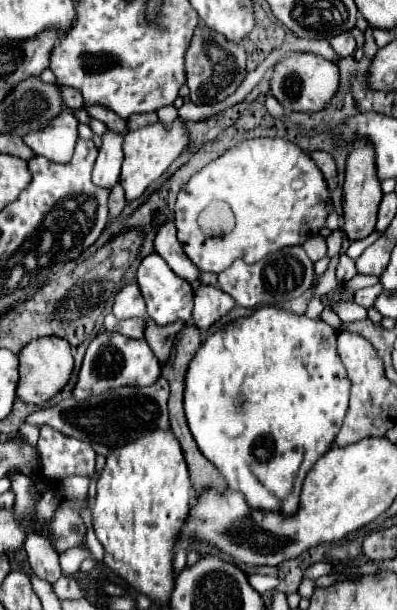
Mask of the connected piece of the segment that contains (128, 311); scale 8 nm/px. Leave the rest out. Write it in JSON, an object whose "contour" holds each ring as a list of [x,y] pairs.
{"contour":[[[136,283],[126,285],[114,299],[112,313],[118,319],[132,319],[132,317],[146,317],[146,305],[140,295],[140,289]]]}

